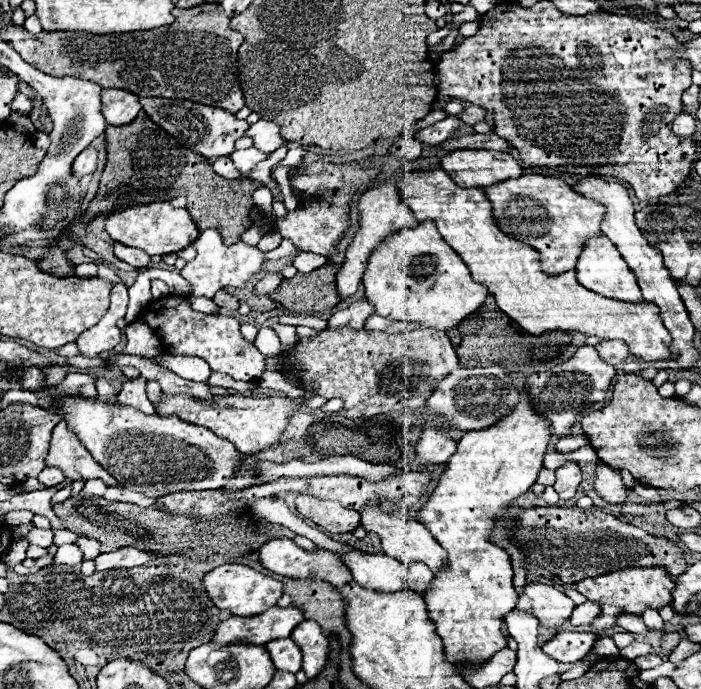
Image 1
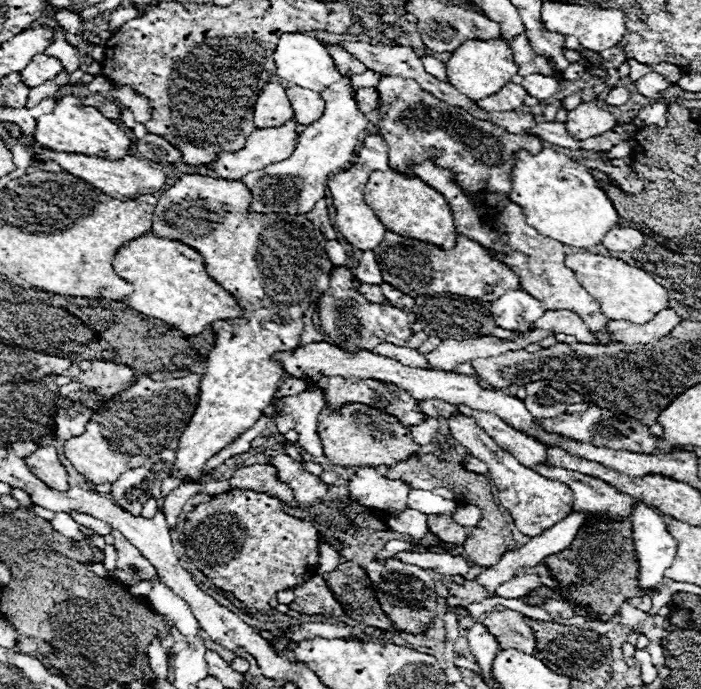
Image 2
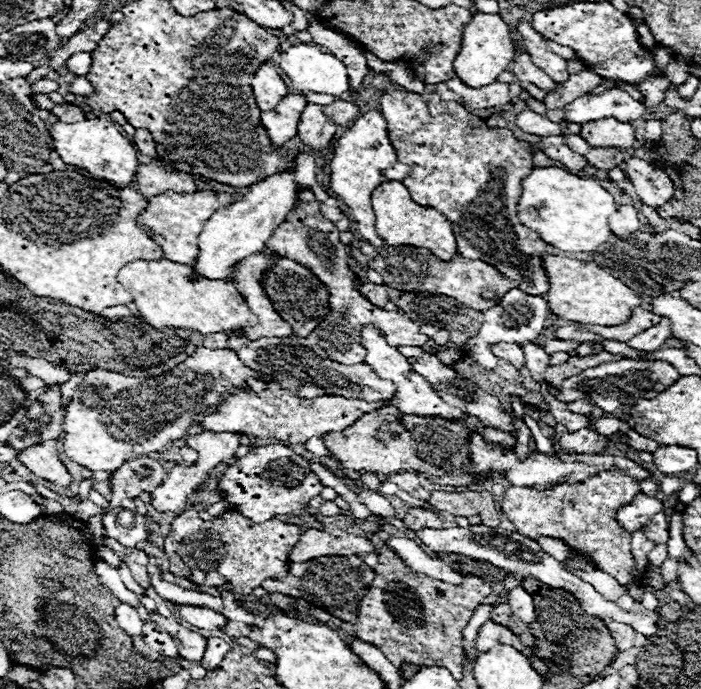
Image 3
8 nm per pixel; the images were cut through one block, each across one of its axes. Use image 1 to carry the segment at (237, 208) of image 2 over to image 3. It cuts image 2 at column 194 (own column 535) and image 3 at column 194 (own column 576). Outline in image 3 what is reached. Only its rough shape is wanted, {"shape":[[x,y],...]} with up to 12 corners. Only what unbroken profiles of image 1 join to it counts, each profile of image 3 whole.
{"shape":[[166,190],[138,224],[164,258],[192,264],[204,222],[228,194]]}

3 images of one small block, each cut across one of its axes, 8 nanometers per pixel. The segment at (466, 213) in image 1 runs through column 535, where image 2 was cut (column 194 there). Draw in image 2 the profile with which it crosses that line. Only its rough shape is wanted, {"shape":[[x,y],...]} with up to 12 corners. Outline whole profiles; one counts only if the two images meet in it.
{"shape":[[146,232],[112,266],[188,336],[244,314],[202,254]]}

